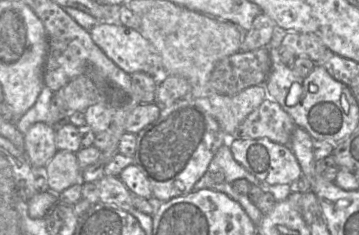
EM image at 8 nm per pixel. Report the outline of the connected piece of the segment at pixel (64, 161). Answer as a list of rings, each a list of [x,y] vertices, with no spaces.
[[[57,151],[45,166],[49,191],[60,194],[75,184],[83,184],[76,153]]]

